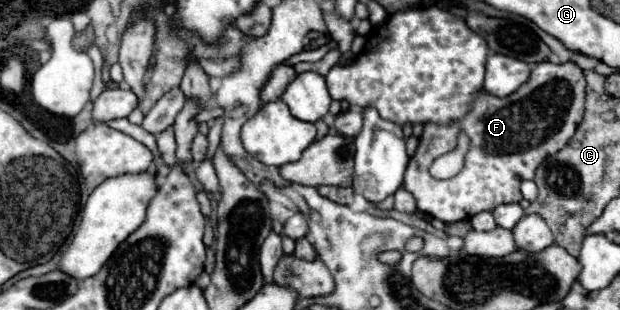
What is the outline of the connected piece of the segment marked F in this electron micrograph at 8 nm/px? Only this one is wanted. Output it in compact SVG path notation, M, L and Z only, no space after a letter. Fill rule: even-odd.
M543 61L533 65L529 79L509 97L493 97L479 91L469 113L449 125L427 123L415 155L409 159L401 189L415 195L419 211L455 223L471 219L481 211L493 211L501 203L517 203L523 199L521 181L533 179L535 169L551 155L561 151L573 137L583 119L585 75L575 63L555 65ZM459 133L467 133L471 147L465 155L463 169L445 181L429 175L431 163L457 147Z

